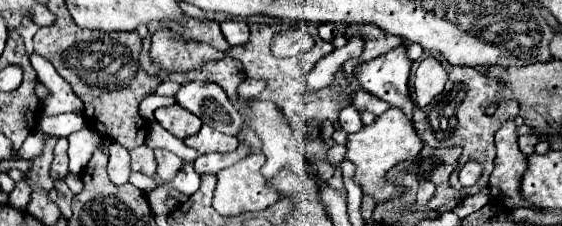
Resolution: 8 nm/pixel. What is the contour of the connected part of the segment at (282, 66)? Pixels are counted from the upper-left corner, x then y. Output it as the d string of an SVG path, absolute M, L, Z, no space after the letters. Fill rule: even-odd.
M249 24L249 30L251 30L251 36L247 40L247 44L243 46L231 46L225 54L229 54L231 58L239 58L243 62L243 70L247 78L263 78L267 80L267 88L257 96L259 100L269 100L269 102L275 102L279 106L279 110L287 116L291 128L293 128L293 134L303 142L303 148L305 148L305 154L309 156L311 162L315 162L317 158L325 160L325 154L327 150L335 144L331 140L331 134L333 134L333 122L337 120L339 116L339 110L343 110L343 106L347 104L339 104L337 98L341 98L333 84L319 90L319 92L309 92L305 82L303 82L303 76L307 72L313 70L313 66L317 64L317 60L321 60L325 54L329 54L333 50L333 46L325 40L321 40L315 30L313 30L313 48L303 52L303 54L297 54L297 56L291 56L291 58L275 58L269 50L269 44L271 44L271 38L275 34L275 26L267 26L267 24ZM255 28L261 28L261 34L257 34Z

